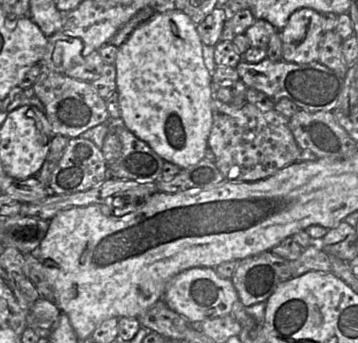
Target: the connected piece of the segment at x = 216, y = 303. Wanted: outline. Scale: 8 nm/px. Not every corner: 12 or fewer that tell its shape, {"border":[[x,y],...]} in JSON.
{"border":[[194,267],[168,282],[162,300],[190,323],[230,315],[231,279]]}

